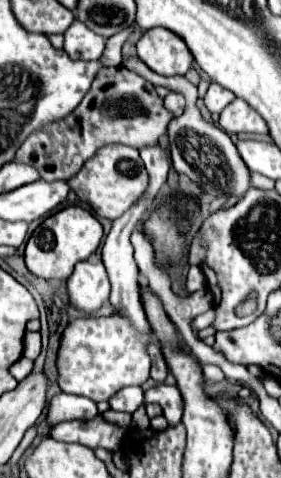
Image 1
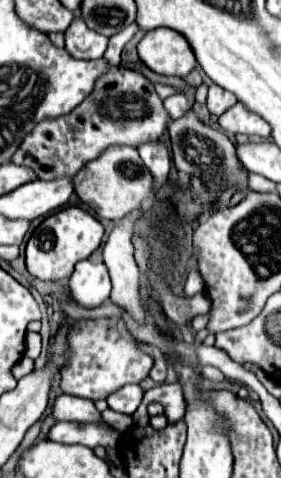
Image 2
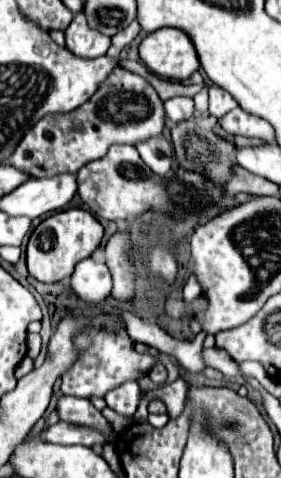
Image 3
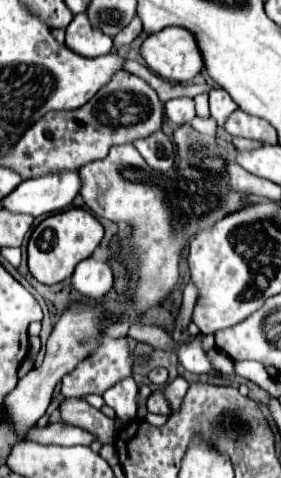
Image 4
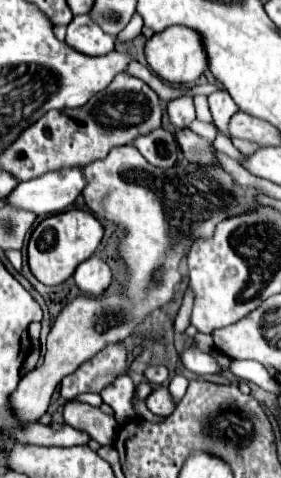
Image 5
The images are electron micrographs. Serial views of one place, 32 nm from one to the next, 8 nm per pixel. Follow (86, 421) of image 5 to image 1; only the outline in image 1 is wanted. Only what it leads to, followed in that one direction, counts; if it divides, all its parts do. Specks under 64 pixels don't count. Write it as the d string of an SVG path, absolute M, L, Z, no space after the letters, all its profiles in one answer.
M60 392L52 396L52 400L48 402L46 422L48 422L48 428L52 428L64 420L90 420L96 414L98 414L96 402L92 402L90 398Z

